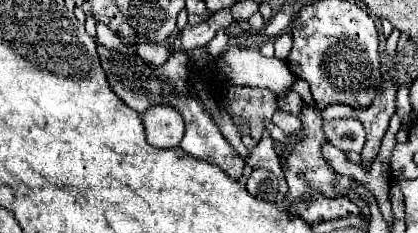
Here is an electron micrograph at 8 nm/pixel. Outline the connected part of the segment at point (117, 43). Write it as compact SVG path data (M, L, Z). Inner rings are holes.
M102 22L96 24L96 40L110 50L118 50L124 54L135 54L134 46L123 44L117 35Z

